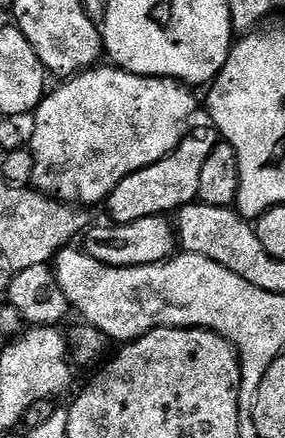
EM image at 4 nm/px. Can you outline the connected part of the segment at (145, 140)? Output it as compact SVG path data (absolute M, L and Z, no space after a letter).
M95 66L67 79L51 91L36 109L34 133L29 149L34 153L36 170L33 187L44 196L53 196L71 206L91 206L109 201L112 190L136 170L144 170L167 156L186 136L200 100L185 83L156 76L137 76L123 68Z

